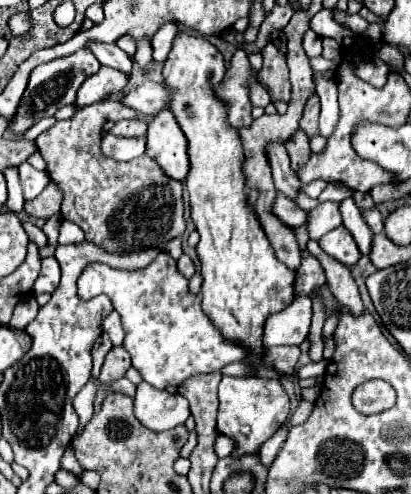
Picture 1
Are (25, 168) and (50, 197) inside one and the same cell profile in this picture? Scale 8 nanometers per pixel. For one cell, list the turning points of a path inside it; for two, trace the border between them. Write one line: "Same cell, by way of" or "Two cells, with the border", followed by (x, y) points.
Two cells, with the border (26, 203), (37, 198), (37, 196), (48, 186), (48, 183), (50, 181)

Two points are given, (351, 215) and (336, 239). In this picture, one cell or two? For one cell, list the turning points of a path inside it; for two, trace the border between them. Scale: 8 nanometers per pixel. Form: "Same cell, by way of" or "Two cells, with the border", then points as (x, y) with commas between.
Two cells, with the border (342, 225), (351, 233), (362, 255)

